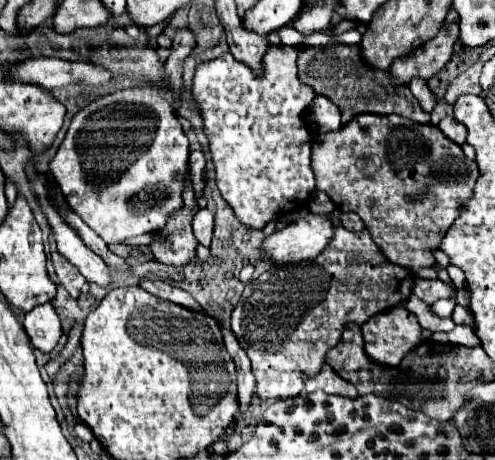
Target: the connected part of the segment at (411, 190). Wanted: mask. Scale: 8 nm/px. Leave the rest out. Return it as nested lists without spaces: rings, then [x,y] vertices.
[[[356,115],[356,119],[352,119],[348,125],[344,125],[340,131],[330,131],[324,135],[316,135],[316,143],[312,143],[312,171],[314,171],[314,179],[316,179],[316,189],[324,191],[340,211],[344,213],[358,213],[360,219],[364,221],[366,229],[370,231],[374,243],[380,247],[380,251],[384,253],[384,257],[390,263],[396,263],[400,267],[408,267],[408,271],[418,271],[424,265],[434,265],[434,251],[440,249],[440,241],[446,235],[448,227],[452,227],[452,223],[456,221],[456,215],[460,215],[460,207],[464,207],[464,203],[468,203],[468,199],[472,197],[472,187],[478,179],[478,165],[468,159],[462,153],[462,147],[452,143],[448,137],[442,135],[442,131],[434,125],[420,125],[414,123],[410,119],[404,119],[400,115],[388,115],[388,117],[380,117],[380,115]]]

